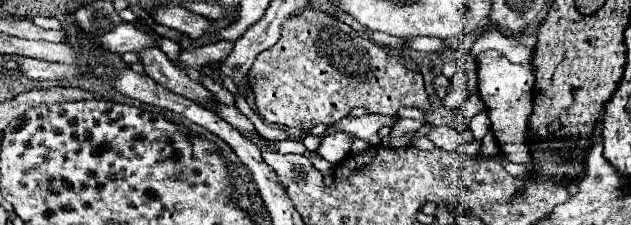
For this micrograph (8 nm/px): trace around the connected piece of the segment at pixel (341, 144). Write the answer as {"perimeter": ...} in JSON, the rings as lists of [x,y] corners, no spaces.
{"perimeter":[[[343,131],[325,135],[323,141],[321,141],[321,147],[317,149],[317,153],[319,153],[323,159],[331,161],[331,163],[343,161],[343,157],[349,155],[349,151],[351,151],[353,139],[355,139],[353,133],[343,133]]]}

